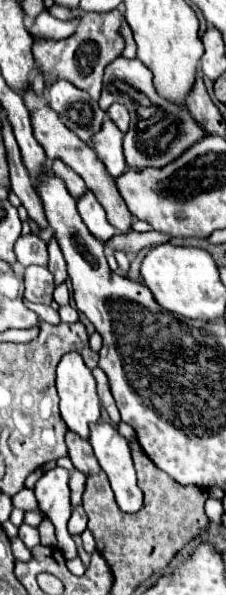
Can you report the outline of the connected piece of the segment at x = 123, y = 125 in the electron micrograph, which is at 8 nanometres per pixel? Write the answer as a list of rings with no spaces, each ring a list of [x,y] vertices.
[[[111,104],[107,110],[107,116],[117,124],[117,128],[121,132],[125,132],[129,128],[129,112],[125,110],[123,104]]]

